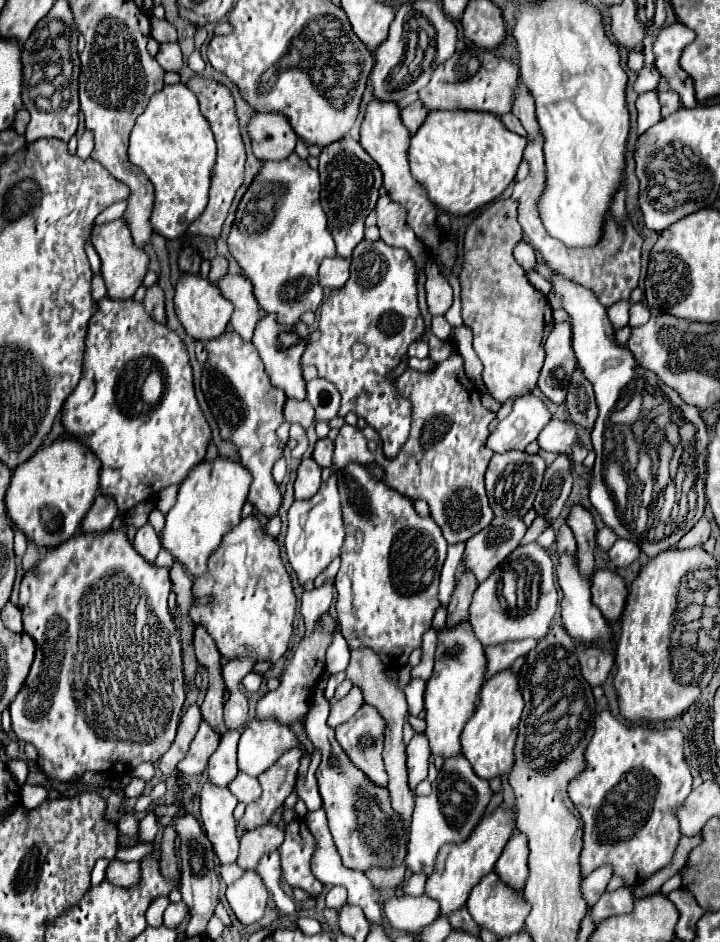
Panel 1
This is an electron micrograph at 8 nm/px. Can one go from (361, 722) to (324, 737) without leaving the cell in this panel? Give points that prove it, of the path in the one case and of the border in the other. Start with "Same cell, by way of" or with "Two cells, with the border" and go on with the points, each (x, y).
Two cells, with the border (335, 729), (335, 738), (338, 740), (338, 743), (346, 752), (346, 755), (348, 755), (350, 761), (358, 769), (361, 769), (368, 779)

